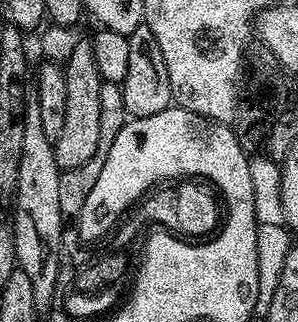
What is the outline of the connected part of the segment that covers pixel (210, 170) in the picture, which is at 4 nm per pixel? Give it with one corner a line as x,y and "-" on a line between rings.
176,105
151,113
151,117
130,118
115,136
111,153
107,153
107,161
103,161
99,181
95,181
87,202
75,216
77,231
85,239
99,240
100,231
113,223
116,210
122,211
134,196
166,180
170,173
190,169
218,180
229,205
259,205
259,195
253,188
253,171
244,150
246,148
232,126
216,123
214,119

